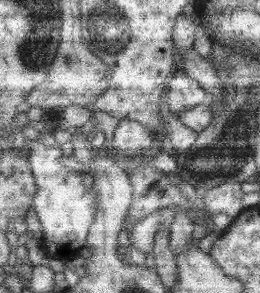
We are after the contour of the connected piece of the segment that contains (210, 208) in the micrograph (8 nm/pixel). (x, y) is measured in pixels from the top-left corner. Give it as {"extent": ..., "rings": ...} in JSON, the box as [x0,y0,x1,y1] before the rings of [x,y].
{"extent":[197,181,243,219],"rings":[[[229,181],[229,183],[217,185],[207,191],[199,191],[197,195],[203,201],[203,211],[207,213],[207,217],[223,213],[223,215],[235,219],[243,211],[243,207],[241,207],[243,193],[241,193],[239,181]]]}

